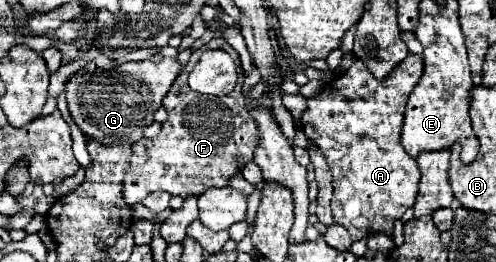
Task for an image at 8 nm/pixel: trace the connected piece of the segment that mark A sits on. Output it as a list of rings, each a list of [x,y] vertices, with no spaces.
[[[407,56],[385,80],[373,78],[365,64],[355,58],[343,76],[307,100],[301,128],[323,152],[331,168],[333,222],[345,226],[353,240],[377,232],[391,234],[393,222],[415,204],[421,172],[417,160],[401,144],[401,128],[407,98],[421,74],[421,56]]]

